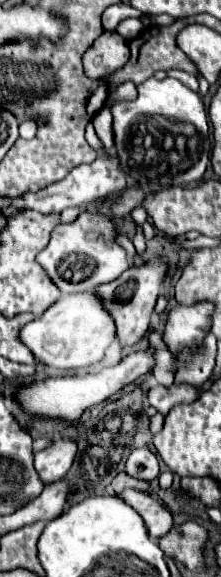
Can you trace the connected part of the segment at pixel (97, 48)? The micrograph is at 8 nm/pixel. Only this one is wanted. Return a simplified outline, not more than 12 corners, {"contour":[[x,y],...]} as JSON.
{"contour":[[105,31],[83,55],[85,75],[99,81],[129,61],[129,45]]}

